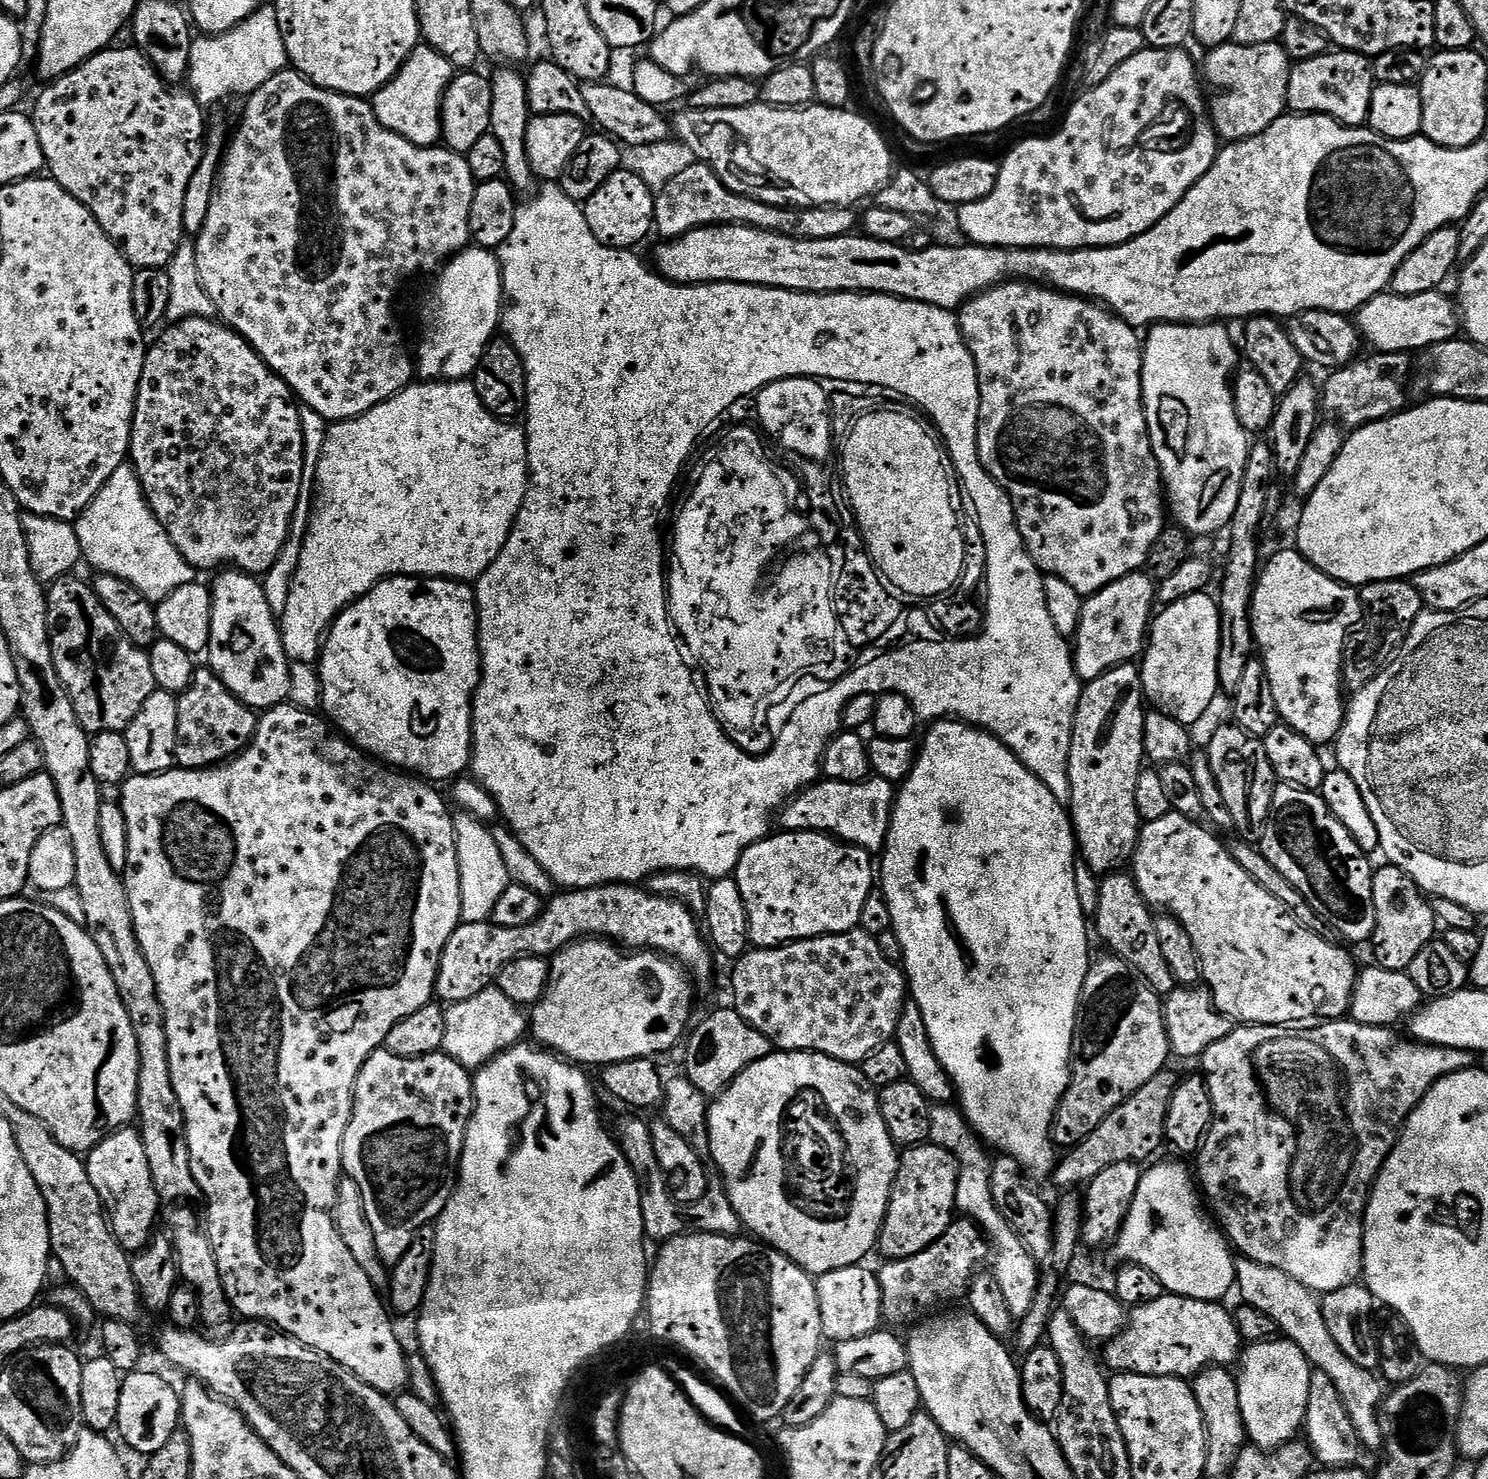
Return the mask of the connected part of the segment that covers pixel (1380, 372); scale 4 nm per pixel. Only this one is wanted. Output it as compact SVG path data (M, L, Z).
M1381 352L1357 358L1343 368L1335 369L1332 376L1322 384L1322 408L1329 412L1333 421L1339 422L1345 429L1355 430L1364 424L1373 424L1395 416L1397 412L1409 407L1408 392L1404 383L1414 372L1414 360L1411 355L1398 352Z

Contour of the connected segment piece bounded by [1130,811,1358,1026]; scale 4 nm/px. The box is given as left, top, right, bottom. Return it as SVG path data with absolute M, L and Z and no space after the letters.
M1174 811L1168 812L1166 818L1147 821L1140 829L1140 840L1136 844L1136 853L1132 855L1130 861L1130 875L1136 880L1138 890L1148 903L1149 908L1163 910L1178 922L1182 922L1186 934L1190 934L1190 942L1194 942L1194 950L1200 959L1200 974L1203 983L1212 992L1218 1010L1225 1012L1232 1017L1233 1021L1244 1026L1250 1024L1300 1026L1305 1022L1315 1020L1327 1022L1347 1017L1352 1007L1352 991L1356 986L1358 975L1358 964L1352 961L1351 954L1346 949L1339 948L1336 942L1324 940L1318 934L1306 930L1306 926L1299 924L1286 910L1286 906L1282 906L1282 902L1278 902L1278 898L1274 898L1274 894L1266 894L1266 890L1262 890L1262 886L1258 886L1258 882L1254 882L1254 878L1250 878L1250 874L1246 874L1246 870L1242 870L1242 866L1238 866L1238 862L1234 862L1231 851L1226 847L1226 844L1224 848L1223 842L1219 840L1221 837L1207 827L1204 829L1202 825L1203 823L1186 818Z

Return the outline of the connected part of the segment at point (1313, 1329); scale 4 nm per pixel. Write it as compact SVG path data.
M1247 1258L1236 1260L1235 1287L1238 1292L1240 1288L1239 1299L1243 1303L1254 1306L1254 1310L1262 1310L1262 1314L1274 1318L1277 1329L1299 1346L1315 1371L1330 1374L1330 1382L1338 1386L1340 1400L1350 1414L1350 1422L1354 1422L1354 1430L1358 1430L1361 1445L1368 1447L1369 1444L1370 1447L1376 1448L1380 1444L1381 1447L1382 1401L1386 1396L1385 1385L1372 1368L1358 1366L1354 1358L1346 1358L1346 1354L1342 1354L1342 1346L1334 1342L1334 1334L1330 1334L1326 1326L1324 1309L1317 1293L1302 1286L1298 1278L1290 1278L1290 1274L1282 1274L1282 1270L1274 1270L1274 1266L1259 1264Z

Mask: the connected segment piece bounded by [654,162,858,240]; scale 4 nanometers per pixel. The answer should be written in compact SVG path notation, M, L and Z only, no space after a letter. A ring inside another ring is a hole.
M699 162L694 163L688 169L683 170L682 173L678 174L677 177L671 178L670 182L666 183L666 186L662 191L655 193L656 198L656 205L654 206L654 228L655 231L658 233L661 232L661 237L664 238L675 238L678 236L685 236L687 232L690 230L694 230L695 228L705 228L706 226L710 226L711 224L749 224L752 228L761 228L762 230L766 230L767 232L777 232L778 234L782 234L783 236L797 236L800 240L821 240L822 238L838 238L839 236L846 236L849 235L853 231L852 228L855 226L857 227L858 224L858 216L856 216L851 207L848 206L837 206L835 204L825 204L823 206L804 206L808 208L800 208L795 212L792 208L779 208L776 204L763 204L760 200L751 200L748 196L743 196L740 192L731 192L730 189L727 188L726 185L720 181L720 176L715 167L711 164L701 164Z

